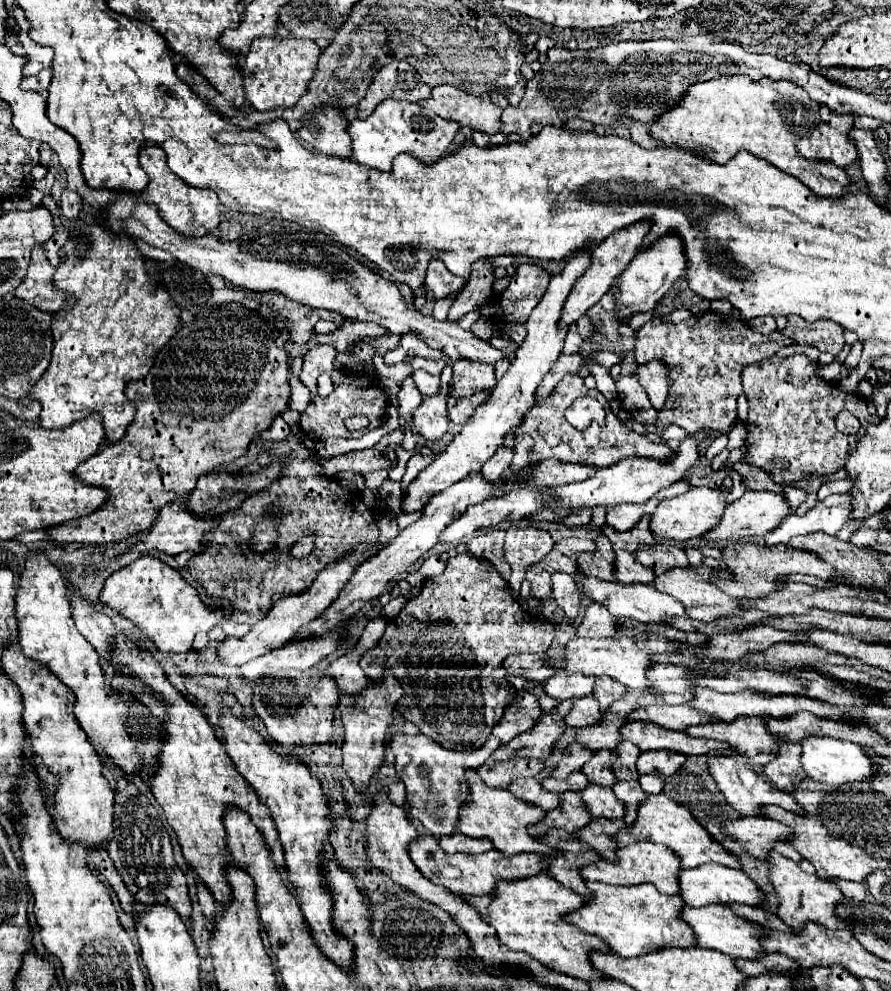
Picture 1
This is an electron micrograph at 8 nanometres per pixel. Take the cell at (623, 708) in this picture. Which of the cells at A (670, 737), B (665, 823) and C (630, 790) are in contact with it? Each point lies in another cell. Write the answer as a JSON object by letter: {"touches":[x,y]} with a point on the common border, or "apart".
{"A":{"touches":[620,728]},"B":"apart","C":"apart"}

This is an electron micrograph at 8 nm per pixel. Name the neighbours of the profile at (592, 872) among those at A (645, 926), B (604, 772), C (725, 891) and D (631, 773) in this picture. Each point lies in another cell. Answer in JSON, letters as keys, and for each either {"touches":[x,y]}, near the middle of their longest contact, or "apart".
{"A":{"touches":[633,885]},"B":"apart","C":{"touches":[678,881]},"D":"apart"}

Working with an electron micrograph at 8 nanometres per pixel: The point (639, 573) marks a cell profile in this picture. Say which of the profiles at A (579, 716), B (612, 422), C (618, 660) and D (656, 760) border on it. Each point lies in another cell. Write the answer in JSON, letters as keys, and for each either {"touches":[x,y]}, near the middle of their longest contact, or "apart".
{"A":"apart","B":"apart","C":"apart","D":"apart"}

